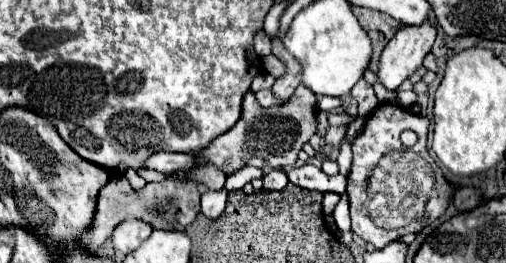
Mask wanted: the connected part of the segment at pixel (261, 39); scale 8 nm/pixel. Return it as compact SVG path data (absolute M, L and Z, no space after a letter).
M260 31L260 33L256 35L256 39L254 39L254 49L256 49L256 53L262 55L262 57L270 55L272 45L270 45L270 39L268 39L268 35L266 35L264 31Z

